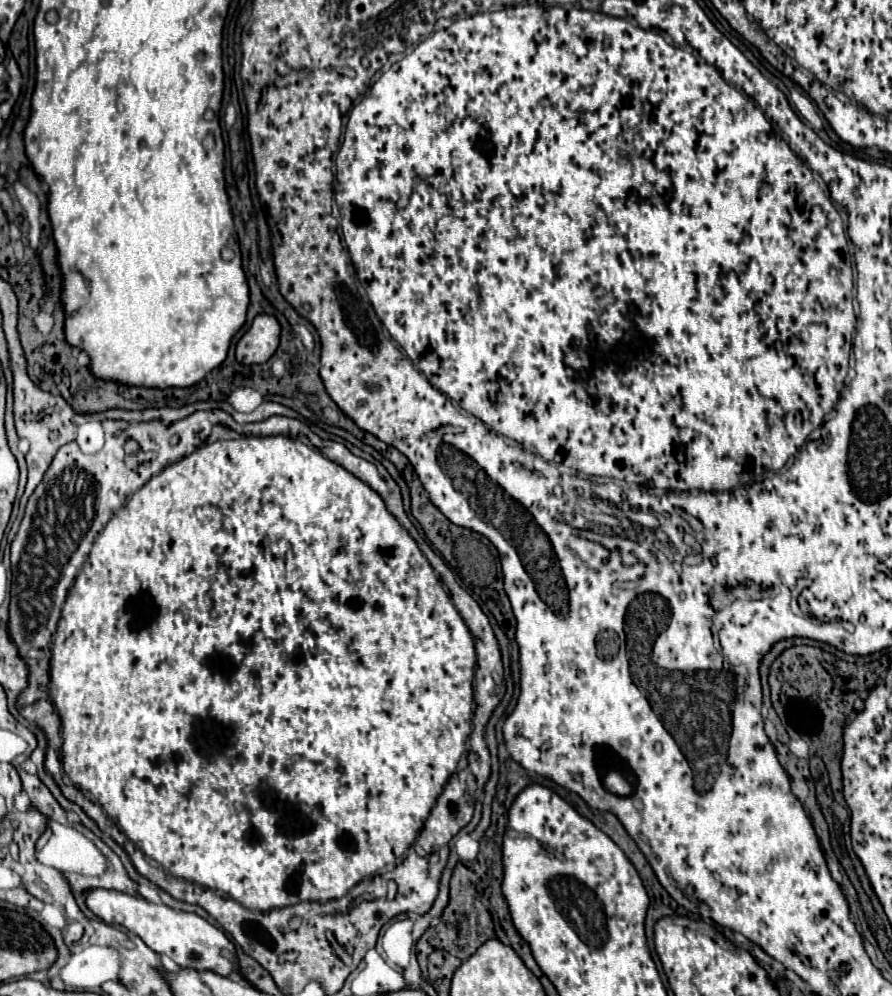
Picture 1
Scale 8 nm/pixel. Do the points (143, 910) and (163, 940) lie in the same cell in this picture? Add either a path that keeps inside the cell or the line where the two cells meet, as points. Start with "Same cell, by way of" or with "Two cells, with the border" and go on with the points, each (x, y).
Same cell, by way of (148, 921)

